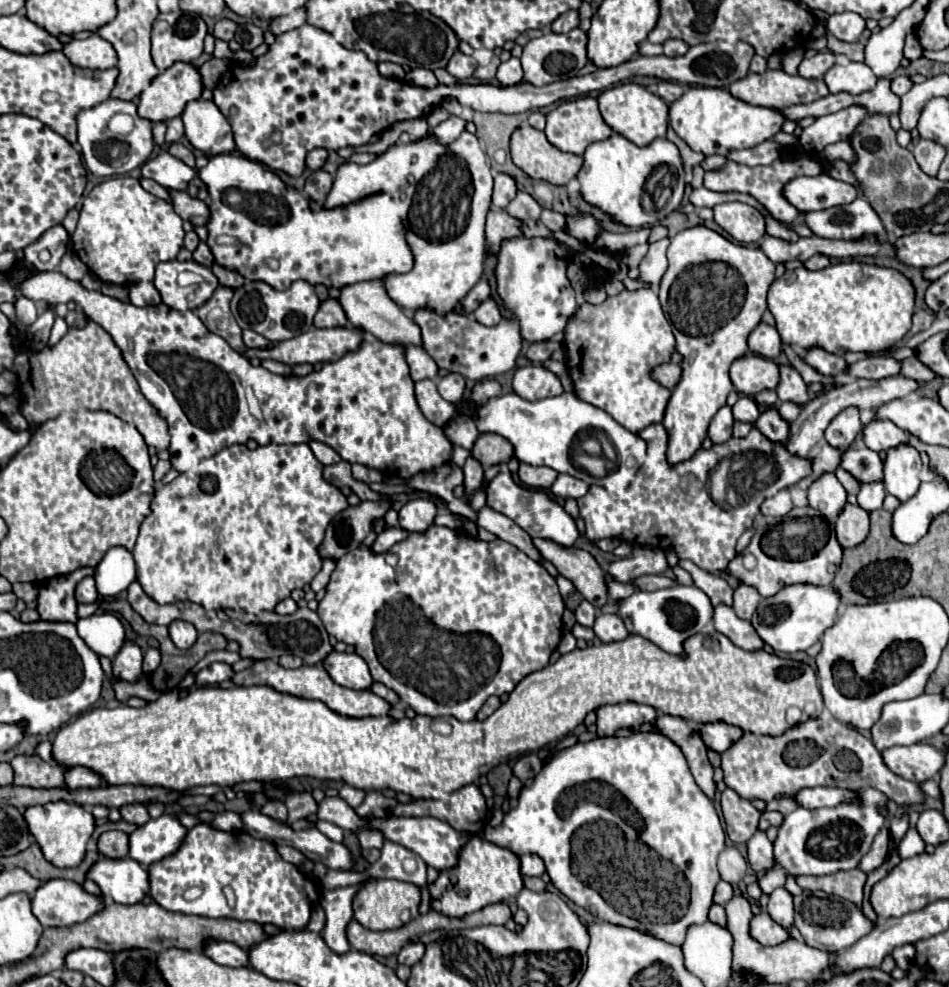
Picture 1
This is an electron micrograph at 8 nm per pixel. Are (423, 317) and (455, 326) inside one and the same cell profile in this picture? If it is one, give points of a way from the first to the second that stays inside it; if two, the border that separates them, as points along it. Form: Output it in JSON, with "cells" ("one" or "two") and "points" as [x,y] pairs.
{"cells":"one","points":[[444,325],[450,333]]}

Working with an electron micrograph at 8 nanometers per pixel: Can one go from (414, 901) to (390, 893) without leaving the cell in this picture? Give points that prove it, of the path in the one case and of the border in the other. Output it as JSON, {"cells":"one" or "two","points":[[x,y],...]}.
{"cells":"one","points":[[394,900]]}

